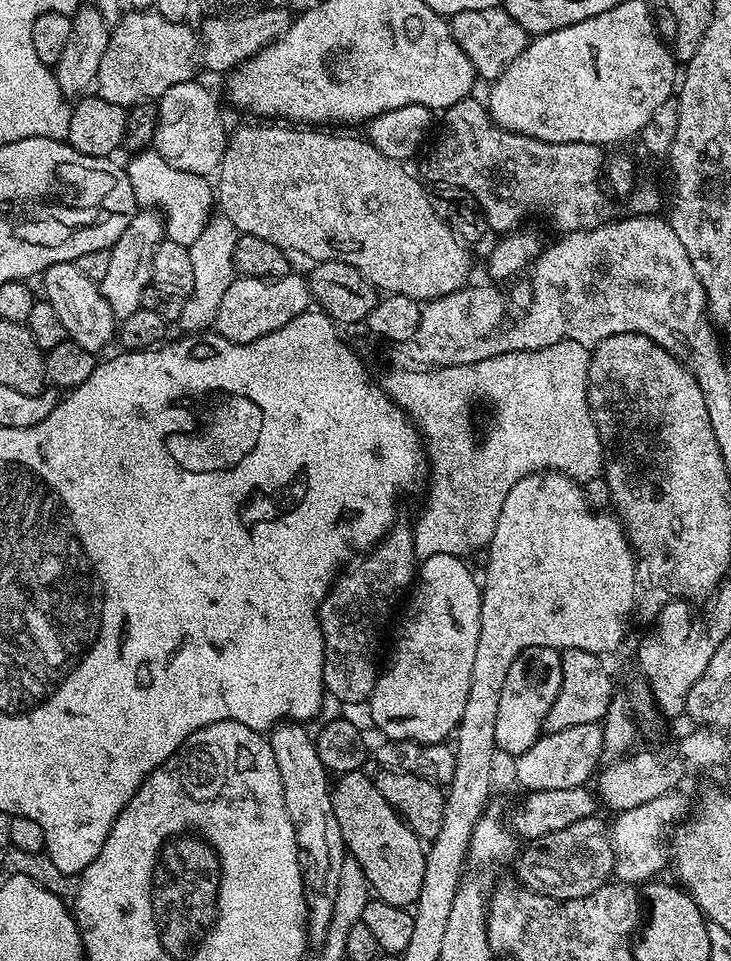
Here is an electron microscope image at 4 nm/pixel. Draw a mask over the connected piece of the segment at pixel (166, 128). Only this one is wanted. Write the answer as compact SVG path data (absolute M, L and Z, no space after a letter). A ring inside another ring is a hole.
M198 80L170 86L157 101L158 126L153 140L154 150L176 170L205 178L215 175L225 154L228 129L222 112L211 92Z

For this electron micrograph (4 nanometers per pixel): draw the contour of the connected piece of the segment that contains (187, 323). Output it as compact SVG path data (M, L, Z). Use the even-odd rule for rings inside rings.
M221 212L213 213L202 233L188 247L190 262L193 264L194 286L191 294L183 301L182 314L176 321L177 327L181 327L186 334L200 334L207 331L216 320L219 303L222 302L226 289L237 278L236 267L234 266L234 246L237 245L237 238L240 233L234 222Z

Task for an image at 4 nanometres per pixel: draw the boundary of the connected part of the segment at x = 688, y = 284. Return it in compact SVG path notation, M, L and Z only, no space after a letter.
M632 214L629 220L616 220L613 224L601 223L599 228L590 228L586 232L569 232L557 244L552 244L543 249L540 255L532 261L528 280L523 280L523 275L517 274L505 279L497 288L472 288L465 286L451 292L448 296L440 296L437 300L429 300L420 309L420 321L414 347L416 347L415 363L420 366L445 368L446 366L462 366L482 362L482 358L494 358L494 354L510 354L518 350L538 350L550 346L548 332L613 332L626 334L637 332L647 336L650 332L708 332L708 327L713 324L708 311L708 295L700 281L700 273L694 270L692 260L686 254L686 246L678 242L678 234L668 224L667 219L656 214Z

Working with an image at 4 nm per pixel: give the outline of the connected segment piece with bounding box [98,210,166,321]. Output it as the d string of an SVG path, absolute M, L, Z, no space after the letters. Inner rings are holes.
M156 210L137 211L136 217L122 230L122 238L110 249L110 267L106 270L106 278L98 281L100 293L110 302L110 310L117 321L124 320L140 307L142 290L152 284L152 263L154 252L165 240L164 217Z

